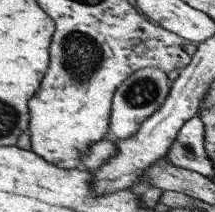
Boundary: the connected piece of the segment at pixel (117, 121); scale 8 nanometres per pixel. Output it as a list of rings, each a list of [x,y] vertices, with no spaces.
[[[144,67],[134,71],[126,77],[121,85],[116,88],[111,99],[110,117],[108,117],[108,131],[114,141],[130,137],[138,132],[138,126],[150,115],[153,114],[159,105],[162,105],[171,82],[168,75],[162,70],[152,67]]]

